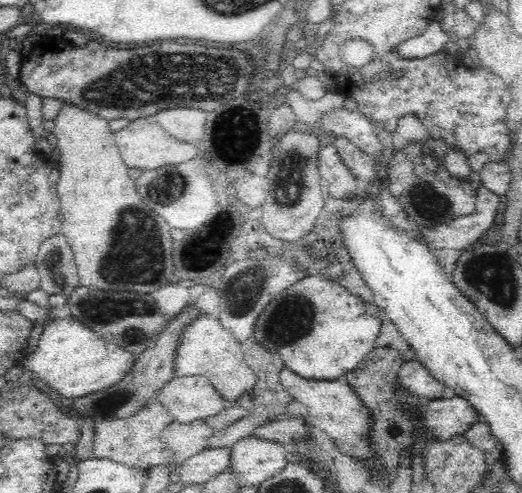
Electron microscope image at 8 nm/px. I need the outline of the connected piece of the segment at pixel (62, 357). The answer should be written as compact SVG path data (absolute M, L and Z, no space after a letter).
M72 317L53 318L43 329L37 349L21 361L22 367L42 381L46 381L60 396L82 397L106 389L126 377L137 355L123 347L98 337L94 330L74 321Z

